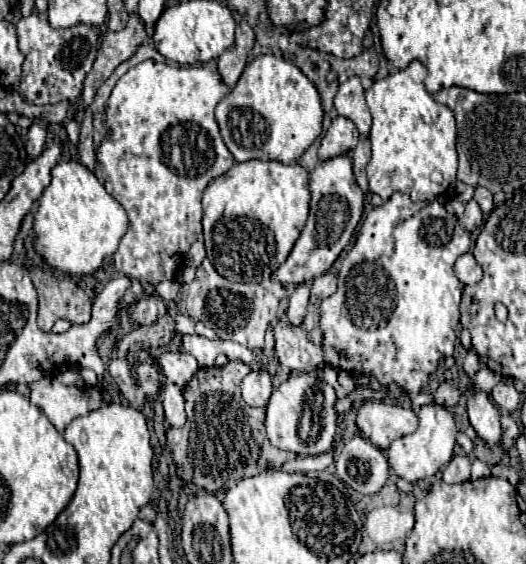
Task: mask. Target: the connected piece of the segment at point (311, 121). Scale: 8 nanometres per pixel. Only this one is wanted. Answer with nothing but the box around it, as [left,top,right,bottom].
[215,55,323,165]

